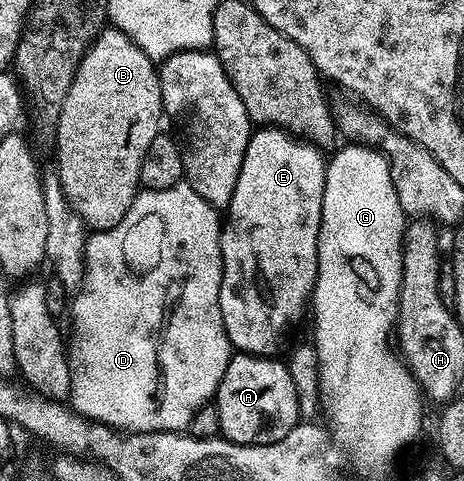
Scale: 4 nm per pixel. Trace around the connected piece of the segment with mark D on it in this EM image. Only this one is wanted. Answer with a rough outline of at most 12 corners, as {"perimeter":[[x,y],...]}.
{"perimeter":[[188,183],[87,241],[68,400],[180,433],[231,356]]}

